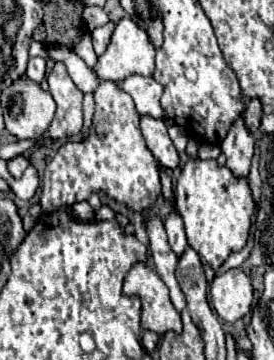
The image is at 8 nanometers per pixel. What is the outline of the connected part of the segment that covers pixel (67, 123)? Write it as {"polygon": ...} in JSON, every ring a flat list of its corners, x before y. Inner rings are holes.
{"polygon":[[55,63,51,73,47,75,47,83,49,83,49,93,57,103,57,111,45,137,51,139,77,137,83,127,83,109,81,109,83,93,75,87,63,63]]}

